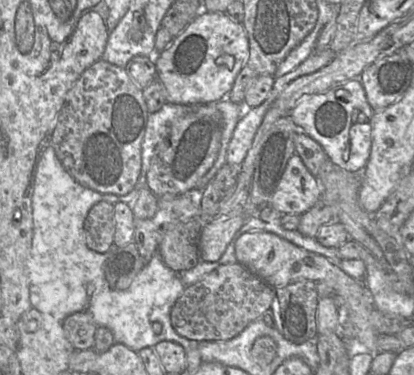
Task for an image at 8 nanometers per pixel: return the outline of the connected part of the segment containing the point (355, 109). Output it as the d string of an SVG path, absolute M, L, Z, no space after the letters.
M351 79L324 93L305 96L288 116L299 131L321 145L334 166L357 172L364 169L370 156L373 114L360 80Z

